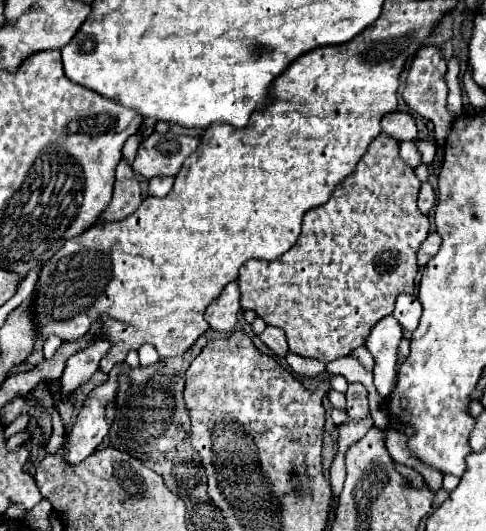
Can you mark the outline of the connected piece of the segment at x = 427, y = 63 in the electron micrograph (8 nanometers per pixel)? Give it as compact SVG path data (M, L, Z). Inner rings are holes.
M422 46L412 60L412 66L410 66L410 72L406 78L406 88L402 92L402 98L410 110L414 110L416 114L434 122L434 126L436 126L434 134L436 134L438 146L444 146L444 140L446 140L450 124L452 124L452 116L446 110L448 88L446 88L444 74L446 74L446 62L442 58L442 52L436 46Z

